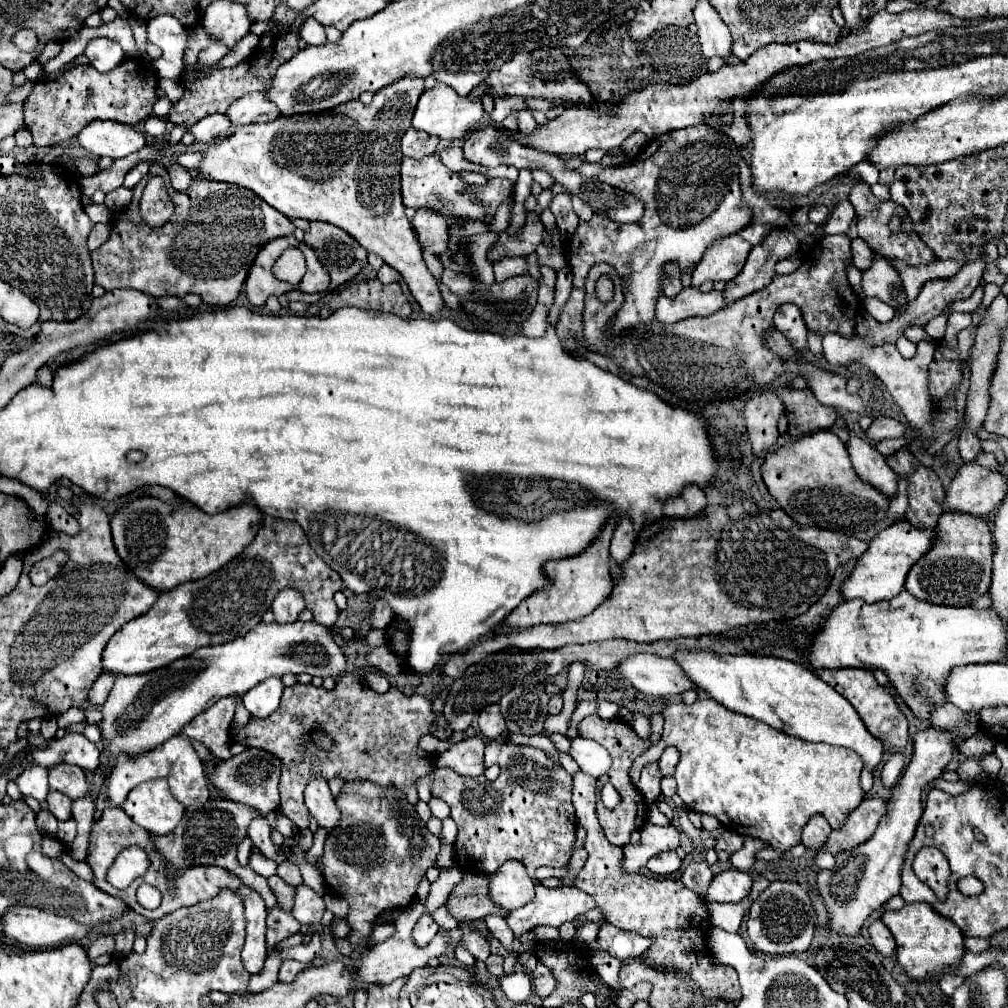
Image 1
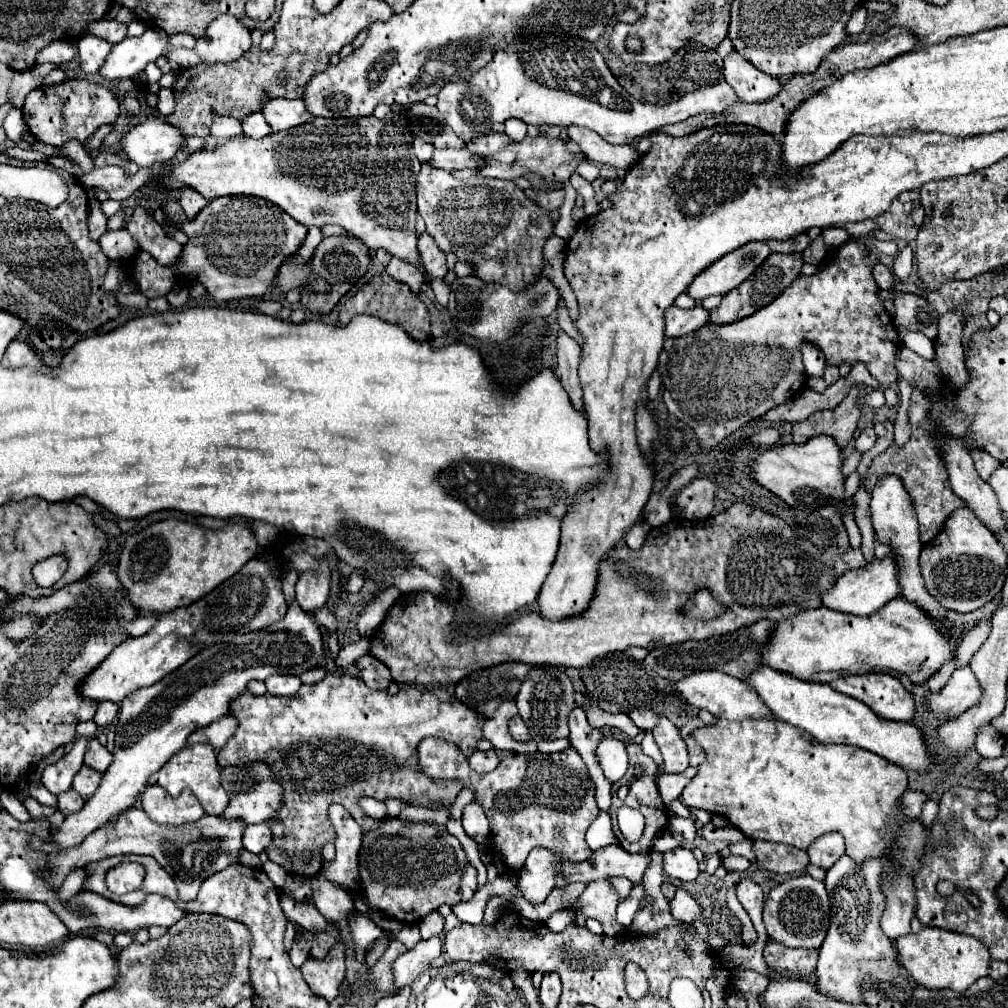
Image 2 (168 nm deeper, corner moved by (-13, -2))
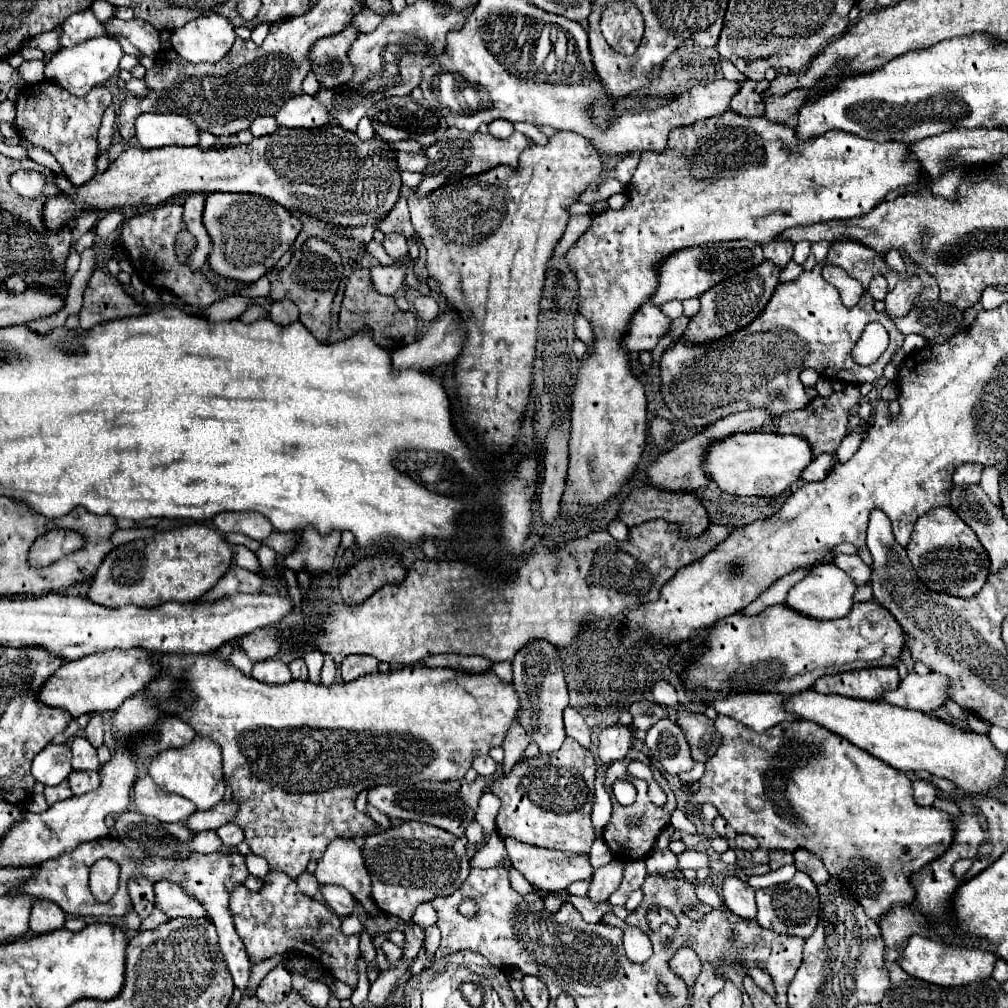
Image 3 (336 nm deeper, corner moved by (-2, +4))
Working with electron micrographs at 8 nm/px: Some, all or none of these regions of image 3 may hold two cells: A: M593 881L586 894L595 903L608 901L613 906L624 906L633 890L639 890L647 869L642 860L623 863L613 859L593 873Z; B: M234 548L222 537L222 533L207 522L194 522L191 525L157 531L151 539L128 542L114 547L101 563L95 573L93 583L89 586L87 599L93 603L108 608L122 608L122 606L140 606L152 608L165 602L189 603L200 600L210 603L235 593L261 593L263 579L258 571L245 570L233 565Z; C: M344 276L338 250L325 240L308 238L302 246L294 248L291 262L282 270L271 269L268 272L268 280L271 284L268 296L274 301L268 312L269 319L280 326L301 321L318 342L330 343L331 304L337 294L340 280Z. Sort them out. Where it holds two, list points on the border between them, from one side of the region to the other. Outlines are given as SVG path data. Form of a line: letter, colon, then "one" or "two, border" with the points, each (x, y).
A: two, border (624, 863), (621, 880), (608, 896), (608, 900)
B: two, border (233, 565), (216, 583), (200, 599)
C: two, border (274, 301), (279, 298), (290, 299), (296, 305), (299, 320)

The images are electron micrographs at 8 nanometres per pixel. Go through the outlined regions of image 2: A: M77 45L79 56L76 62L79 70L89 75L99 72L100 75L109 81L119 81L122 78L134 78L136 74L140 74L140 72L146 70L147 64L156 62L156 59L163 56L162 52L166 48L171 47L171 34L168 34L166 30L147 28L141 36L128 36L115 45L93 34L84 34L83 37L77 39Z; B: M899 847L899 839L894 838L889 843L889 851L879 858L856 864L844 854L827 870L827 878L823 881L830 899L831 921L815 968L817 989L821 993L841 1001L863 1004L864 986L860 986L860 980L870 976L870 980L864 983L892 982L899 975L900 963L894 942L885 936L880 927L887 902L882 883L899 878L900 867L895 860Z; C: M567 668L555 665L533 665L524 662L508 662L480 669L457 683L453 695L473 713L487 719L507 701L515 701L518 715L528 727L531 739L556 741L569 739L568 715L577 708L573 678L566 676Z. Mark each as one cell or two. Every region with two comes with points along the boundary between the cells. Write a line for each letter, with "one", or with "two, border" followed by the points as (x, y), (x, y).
A: two, border (113, 45), (105, 58), (99, 71)
B: one
C: two, border (537, 667), (521, 682), (514, 698), (515, 700)

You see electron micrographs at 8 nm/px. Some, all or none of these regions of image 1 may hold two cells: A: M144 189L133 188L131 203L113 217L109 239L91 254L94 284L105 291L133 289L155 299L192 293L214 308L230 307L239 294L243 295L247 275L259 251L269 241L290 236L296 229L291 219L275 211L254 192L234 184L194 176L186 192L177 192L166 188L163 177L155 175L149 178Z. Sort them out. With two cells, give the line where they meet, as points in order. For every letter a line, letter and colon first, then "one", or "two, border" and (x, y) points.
A: two, border (166, 188), (173, 212), (158, 226), (150, 225), (139, 213), (139, 201), (144, 191)

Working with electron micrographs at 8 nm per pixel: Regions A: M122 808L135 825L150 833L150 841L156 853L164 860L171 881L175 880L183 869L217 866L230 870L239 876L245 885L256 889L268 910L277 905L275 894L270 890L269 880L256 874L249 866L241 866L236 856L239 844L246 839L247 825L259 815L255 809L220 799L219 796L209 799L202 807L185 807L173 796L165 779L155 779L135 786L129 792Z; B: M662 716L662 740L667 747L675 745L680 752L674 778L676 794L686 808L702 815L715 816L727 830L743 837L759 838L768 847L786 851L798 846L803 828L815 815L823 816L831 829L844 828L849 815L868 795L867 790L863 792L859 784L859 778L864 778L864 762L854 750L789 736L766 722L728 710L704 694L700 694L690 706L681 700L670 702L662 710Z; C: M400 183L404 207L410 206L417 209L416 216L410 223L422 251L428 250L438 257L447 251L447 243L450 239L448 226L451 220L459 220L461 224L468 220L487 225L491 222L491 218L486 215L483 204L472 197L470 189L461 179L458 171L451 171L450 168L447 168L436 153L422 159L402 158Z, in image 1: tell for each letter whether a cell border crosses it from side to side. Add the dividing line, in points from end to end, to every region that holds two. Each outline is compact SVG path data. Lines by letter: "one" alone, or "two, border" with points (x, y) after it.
A: two, border (186, 807), (177, 825), (168, 833), (150, 834)
B: one
C: two, border (417, 210), (433, 210), (449, 221)

